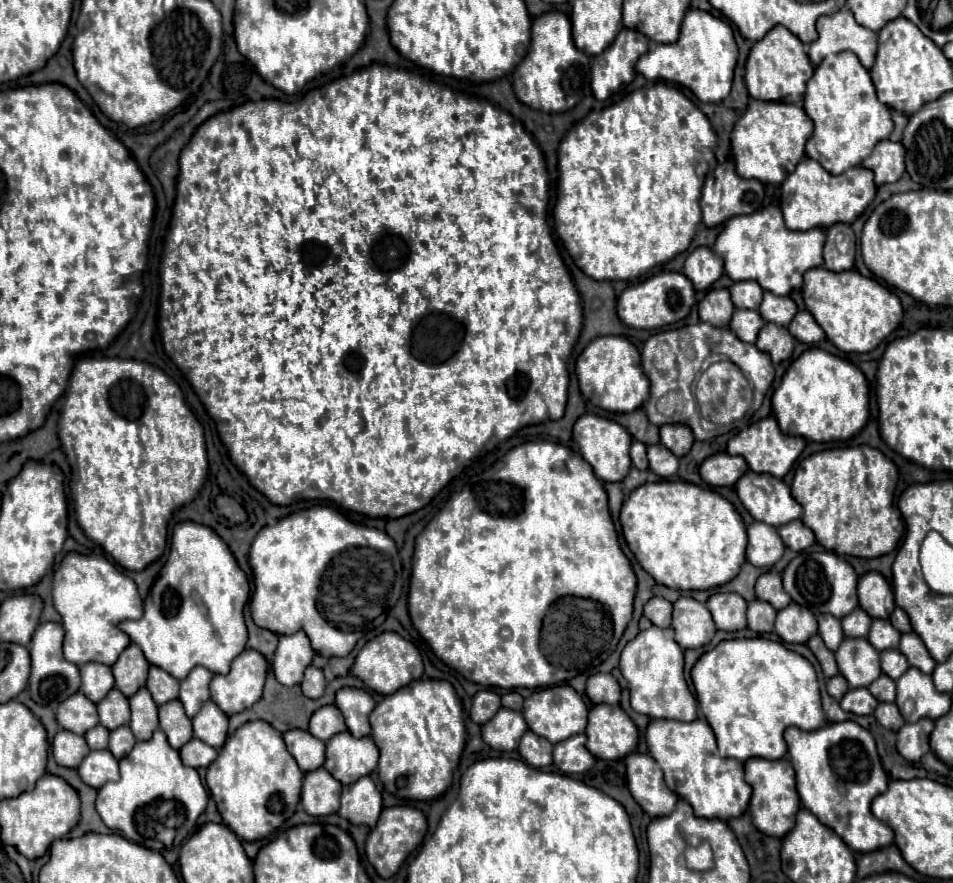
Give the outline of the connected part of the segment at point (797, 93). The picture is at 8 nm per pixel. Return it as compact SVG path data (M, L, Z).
M776 25L768 35L754 43L746 61L746 87L750 97L762 101L786 101L800 103L806 91L808 79L814 75L814 67L806 55L804 43L792 35L786 27Z

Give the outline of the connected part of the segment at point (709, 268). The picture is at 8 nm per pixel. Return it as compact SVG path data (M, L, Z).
M698 247L688 255L682 271L698 291L704 291L724 273L724 261L710 247Z

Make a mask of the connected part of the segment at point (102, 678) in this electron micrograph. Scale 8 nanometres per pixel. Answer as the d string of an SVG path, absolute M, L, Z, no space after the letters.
M84 663L80 667L82 673L82 693L88 695L94 703L104 699L104 695L114 687L114 675L112 669L104 663Z

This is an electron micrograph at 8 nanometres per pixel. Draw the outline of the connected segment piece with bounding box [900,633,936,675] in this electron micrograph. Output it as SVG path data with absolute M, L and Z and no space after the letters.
M908 633L908 635L902 635L902 641L900 641L900 651L906 655L908 663L912 667L918 667L920 671L924 673L932 673L934 667L936 667L936 661L930 657L924 641L916 635L916 633Z

